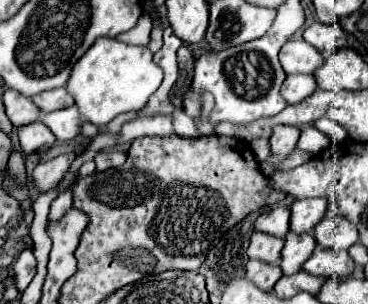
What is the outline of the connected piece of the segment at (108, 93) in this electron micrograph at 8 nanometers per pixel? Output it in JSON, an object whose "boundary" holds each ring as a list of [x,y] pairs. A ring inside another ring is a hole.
{"boundary":[[[102,37],[96,39],[96,43],[76,61],[66,89],[74,97],[82,119],[100,127],[110,123],[120,113],[142,109],[160,83],[162,69],[152,61],[152,53],[146,47],[134,47]]]}

